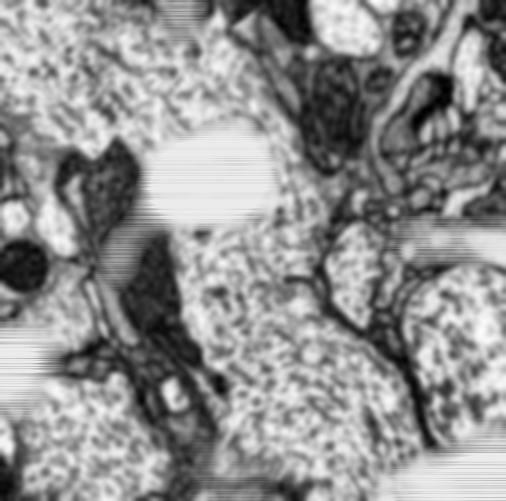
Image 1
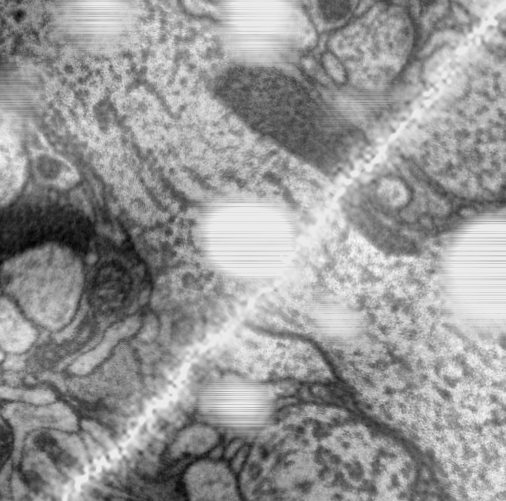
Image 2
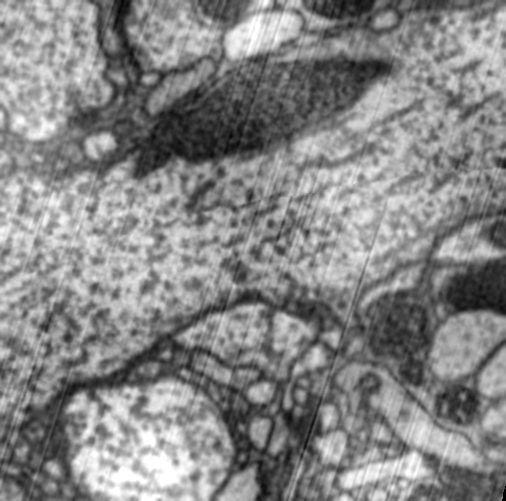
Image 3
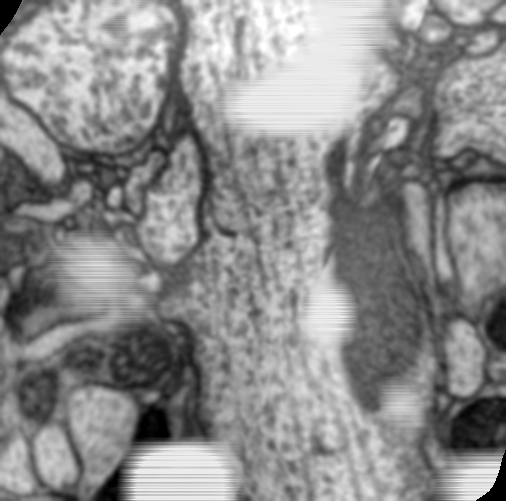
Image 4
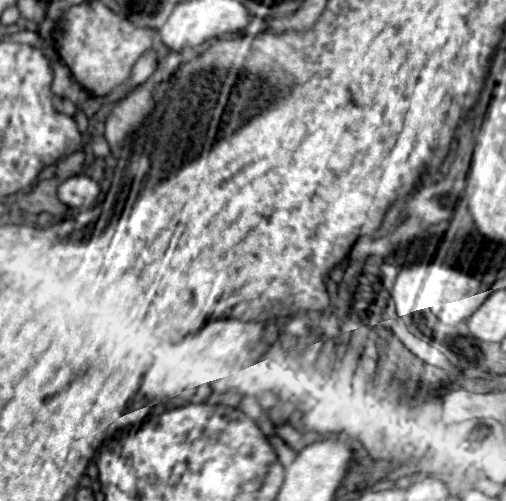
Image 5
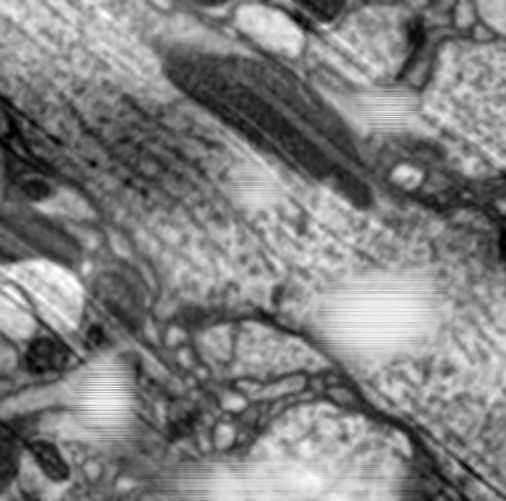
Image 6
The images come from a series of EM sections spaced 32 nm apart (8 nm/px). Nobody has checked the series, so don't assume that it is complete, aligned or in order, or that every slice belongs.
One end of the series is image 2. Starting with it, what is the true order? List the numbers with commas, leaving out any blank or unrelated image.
2, 5, 4, 1, 6, 3

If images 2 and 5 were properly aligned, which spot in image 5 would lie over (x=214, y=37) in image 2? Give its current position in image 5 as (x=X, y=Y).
(x=280, y=52)

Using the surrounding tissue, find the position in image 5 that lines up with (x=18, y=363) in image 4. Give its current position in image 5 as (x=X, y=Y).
(x=460, y=370)

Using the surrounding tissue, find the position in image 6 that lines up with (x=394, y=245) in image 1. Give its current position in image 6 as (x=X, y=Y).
(x=228, y=389)

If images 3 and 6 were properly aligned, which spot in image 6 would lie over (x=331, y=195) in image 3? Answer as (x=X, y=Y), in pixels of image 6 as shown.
(x=212, y=176)

